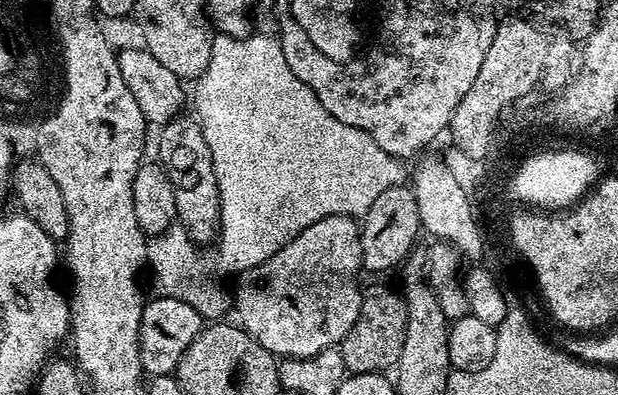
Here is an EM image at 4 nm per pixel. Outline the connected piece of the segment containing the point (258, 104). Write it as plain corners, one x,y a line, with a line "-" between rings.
218,34
211,39
210,45
210,61
204,74
193,85
192,104
194,100
202,137
204,142
208,142
208,150
212,150
212,166
216,170
216,186
220,190
222,224
218,227
214,257
209,260
201,256
199,245
191,240
190,235
181,226
172,226
147,243
146,258
148,272
154,275
153,291
157,295
188,302
192,310
200,313
203,321
218,322
225,317
222,315
226,311
231,311
232,296
218,285
214,275
250,272
288,246
288,242
312,226
312,222
320,222
329,216
362,218
384,190
407,183
408,168
398,157
380,150
364,130
336,122
336,118
320,106
320,98
316,98
316,94
312,94
312,90
304,86
292,70
288,70
284,50
280,50
273,35
251,34
237,40

